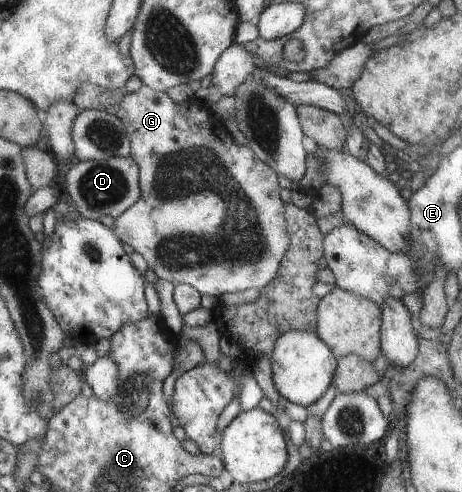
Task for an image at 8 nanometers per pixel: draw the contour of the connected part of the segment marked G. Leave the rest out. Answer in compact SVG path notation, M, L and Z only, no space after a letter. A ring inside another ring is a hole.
M144 85L140 90L131 92L123 98L117 115L120 120L123 120L130 135L131 157L141 168L142 196L134 206L123 212L120 218L115 219L114 230L122 242L129 244L141 254L148 267L162 280L168 280L175 285L192 285L203 295L215 298L228 294L228 292L244 292L248 288L254 288L260 292L279 273L284 255L291 248L291 234L288 229L286 230L287 205L280 196L282 188L278 184L278 173L268 166L268 163L262 162L252 147L238 144L224 127L223 121L212 113L209 106L197 94L192 94L182 103L174 102L166 92L154 90L148 85Z

